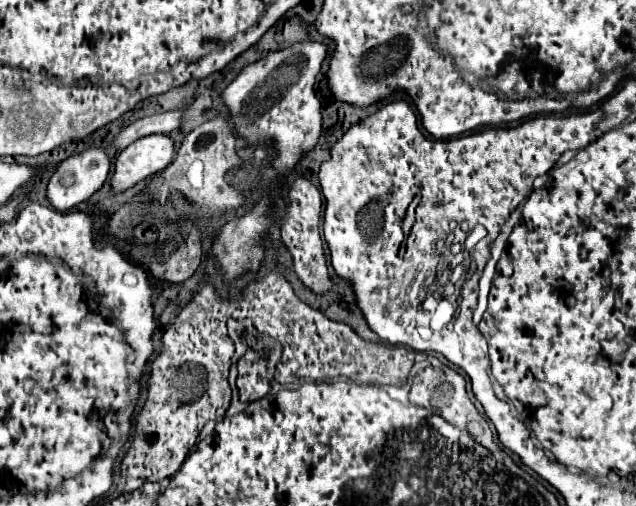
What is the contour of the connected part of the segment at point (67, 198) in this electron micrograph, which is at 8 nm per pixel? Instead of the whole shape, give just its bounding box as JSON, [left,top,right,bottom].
[46,147,110,211]

